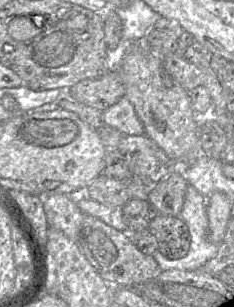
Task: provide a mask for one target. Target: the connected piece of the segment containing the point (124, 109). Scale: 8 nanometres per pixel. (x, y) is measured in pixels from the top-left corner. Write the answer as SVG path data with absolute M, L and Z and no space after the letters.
M126 96L103 112L104 124L115 128L123 136L144 135L142 122Z

